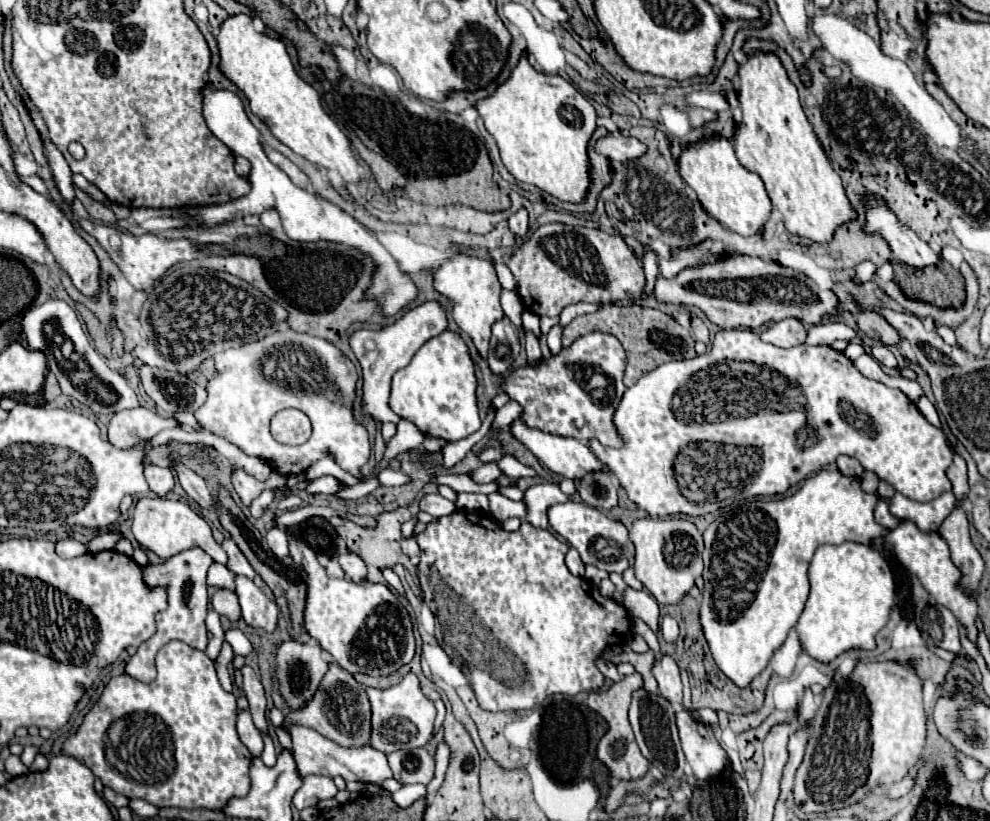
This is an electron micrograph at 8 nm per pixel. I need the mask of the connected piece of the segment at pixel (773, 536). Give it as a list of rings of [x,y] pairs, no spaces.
[[[826,468],[806,478],[804,486],[800,486],[792,496],[780,500],[742,500],[730,508],[724,508],[704,530],[706,584],[702,592],[700,620],[712,656],[730,680],[738,686],[748,686],[752,678],[766,668],[772,652],[784,644],[808,600],[808,566],[820,544],[842,544],[846,540],[868,542],[874,534],[888,534],[888,530],[874,520],[876,502],[878,496],[864,492],[856,476],[844,476],[838,468]]]

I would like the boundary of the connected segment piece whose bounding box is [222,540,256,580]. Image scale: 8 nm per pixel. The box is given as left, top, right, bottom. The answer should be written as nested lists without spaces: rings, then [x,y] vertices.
[[[224,540],[222,544],[224,552],[228,554],[228,562],[226,562],[226,568],[234,574],[240,574],[240,576],[246,576],[246,578],[254,578],[256,576],[256,570],[250,566],[250,562],[246,560],[246,556],[240,552],[240,548],[236,546],[234,540]]]

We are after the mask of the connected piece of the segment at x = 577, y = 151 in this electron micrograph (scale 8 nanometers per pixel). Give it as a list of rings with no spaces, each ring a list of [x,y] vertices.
[[[520,58],[508,80],[498,84],[490,96],[476,102],[476,110],[482,116],[486,130],[496,140],[504,166],[514,174],[516,180],[534,184],[562,202],[580,202],[584,198],[590,186],[586,146],[596,130],[596,110],[568,80],[558,74],[550,76],[538,72],[528,58]]]

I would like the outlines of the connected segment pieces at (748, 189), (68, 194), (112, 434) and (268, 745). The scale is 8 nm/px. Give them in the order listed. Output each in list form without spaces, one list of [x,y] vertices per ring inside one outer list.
[[[712,136],[686,144],[682,154],[678,156],[678,172],[682,180],[696,192],[704,210],[732,232],[750,236],[768,222],[772,204],[764,190],[762,178],[758,178],[758,174],[750,172],[738,162],[730,138]]]
[[[44,136],[44,156],[48,158],[48,164],[50,164],[50,170],[52,170],[52,176],[56,180],[56,186],[60,190],[60,194],[64,196],[64,200],[68,204],[72,204],[74,200],[74,188],[72,188],[72,170],[68,166],[68,162],[64,160],[62,152],[50,142],[50,138]]]
[[[134,408],[116,412],[108,424],[108,440],[120,450],[130,450],[144,444],[170,424],[170,420],[158,416],[148,408]]]
[[[259,731],[263,741],[264,741],[264,750],[262,753],[262,756],[260,757],[263,761],[263,763],[268,766],[272,767],[276,764],[277,761],[277,753],[275,751],[275,747],[272,741],[272,738],[269,734]]]

